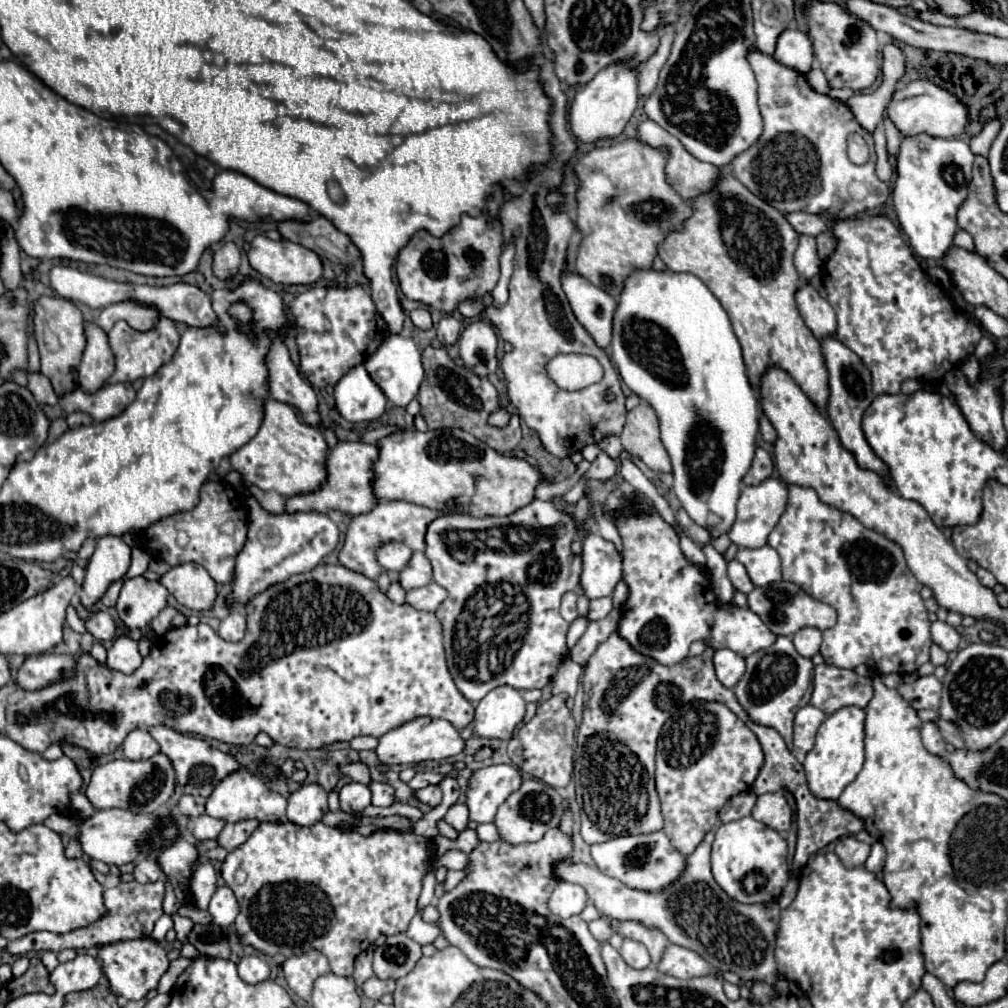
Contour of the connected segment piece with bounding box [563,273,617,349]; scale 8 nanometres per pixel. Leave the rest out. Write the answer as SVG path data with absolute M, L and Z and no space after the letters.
M577 273L563 275L563 291L577 321L601 349L607 349L611 343L611 319L617 305L615 299Z

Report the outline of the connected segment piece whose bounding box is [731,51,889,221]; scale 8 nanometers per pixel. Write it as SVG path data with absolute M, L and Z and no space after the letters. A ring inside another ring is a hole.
M751 51L747 61L757 77L759 109L765 127L751 149L731 161L733 175L751 193L781 213L809 211L823 219L841 221L883 205L889 197L889 187L875 173L877 155L873 137L855 121L851 109L843 101L817 93L803 73L797 73L769 55ZM851 133L859 133L867 139L871 149L869 163L853 165L849 161L845 141Z

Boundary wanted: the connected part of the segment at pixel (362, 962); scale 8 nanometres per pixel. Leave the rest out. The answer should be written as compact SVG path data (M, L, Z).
M373 949L363 951L363 953L355 959L355 973L353 973L353 977L357 986L361 986L364 981L373 977L373 967L371 967L371 963L373 963Z

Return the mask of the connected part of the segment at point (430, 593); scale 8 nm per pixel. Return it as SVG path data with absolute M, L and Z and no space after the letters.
M429 583L421 589L407 591L407 603L419 611L435 611L445 597L447 597L447 591L437 583Z

